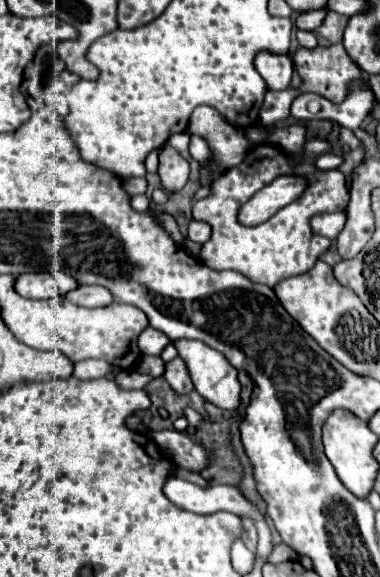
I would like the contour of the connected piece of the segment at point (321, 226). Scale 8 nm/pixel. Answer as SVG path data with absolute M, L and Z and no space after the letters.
M334 212L334 214L318 214L310 220L310 226L314 230L314 234L320 234L324 238L334 240L346 222L346 214L344 212Z

